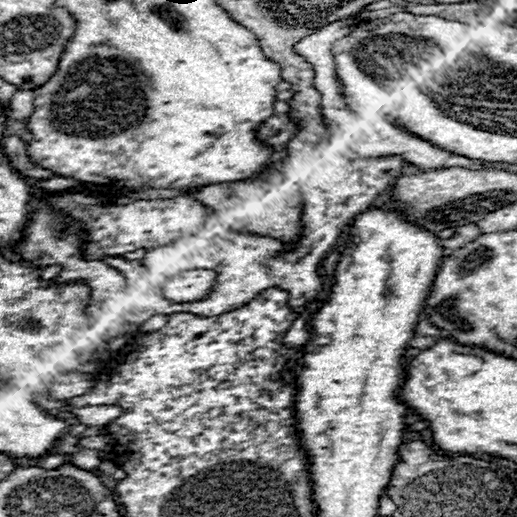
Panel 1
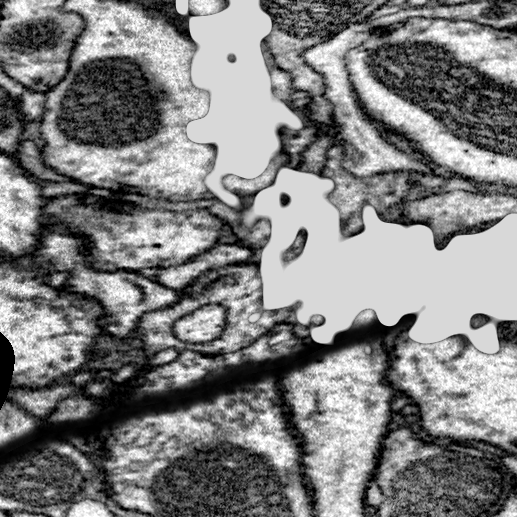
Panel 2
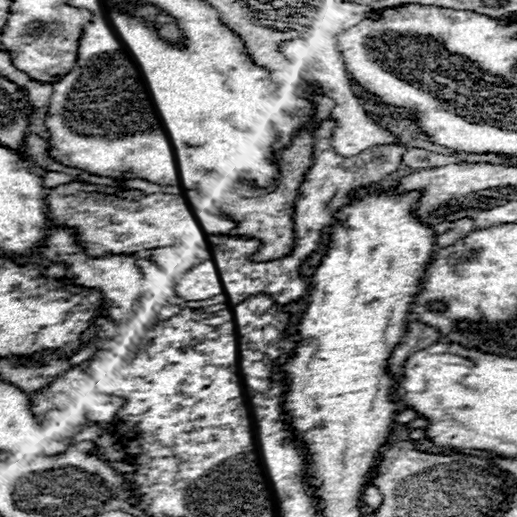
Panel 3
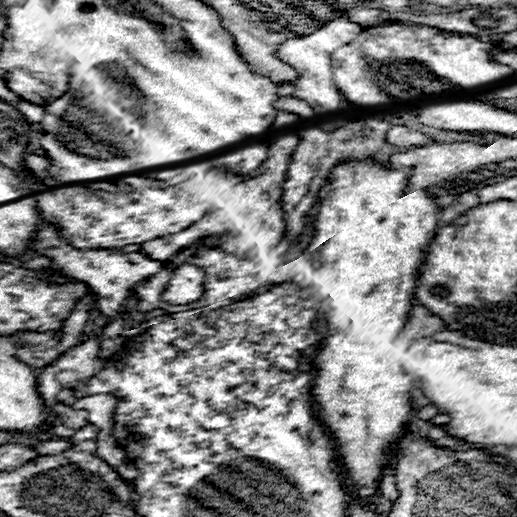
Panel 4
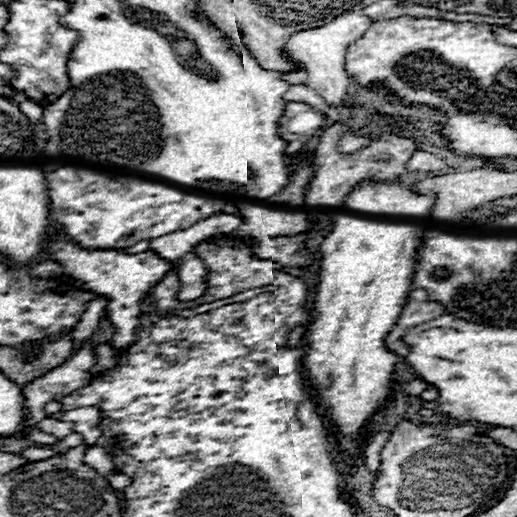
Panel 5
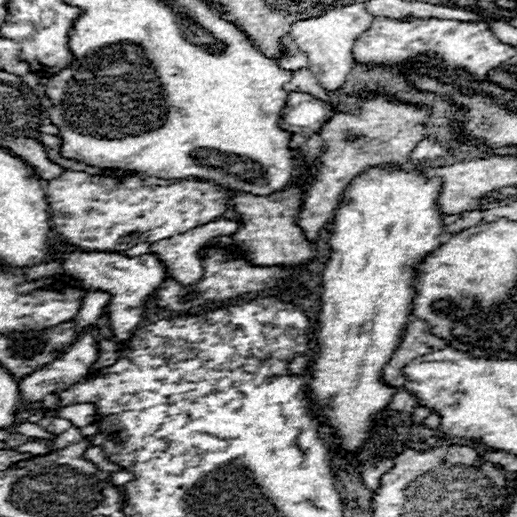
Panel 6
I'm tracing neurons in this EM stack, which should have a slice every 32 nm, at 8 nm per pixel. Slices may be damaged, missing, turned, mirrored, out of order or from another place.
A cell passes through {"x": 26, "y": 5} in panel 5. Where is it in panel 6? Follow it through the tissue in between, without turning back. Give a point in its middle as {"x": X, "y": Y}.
{"x": 38, "y": 20}

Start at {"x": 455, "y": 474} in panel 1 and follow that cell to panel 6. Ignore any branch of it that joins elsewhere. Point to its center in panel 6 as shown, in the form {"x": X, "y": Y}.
{"x": 432, "y": 500}

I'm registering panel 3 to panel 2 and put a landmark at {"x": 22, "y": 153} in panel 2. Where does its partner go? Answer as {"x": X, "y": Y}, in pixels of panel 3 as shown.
{"x": 23, "y": 146}

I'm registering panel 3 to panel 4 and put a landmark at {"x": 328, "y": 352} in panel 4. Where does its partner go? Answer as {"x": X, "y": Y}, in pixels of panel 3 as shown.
{"x": 303, "y": 359}

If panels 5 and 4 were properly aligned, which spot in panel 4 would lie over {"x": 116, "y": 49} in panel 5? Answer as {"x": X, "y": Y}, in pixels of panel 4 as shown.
{"x": 103, "y": 38}

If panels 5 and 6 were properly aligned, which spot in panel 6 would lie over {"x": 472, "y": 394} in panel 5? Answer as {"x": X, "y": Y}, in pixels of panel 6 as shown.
{"x": 472, "y": 422}

